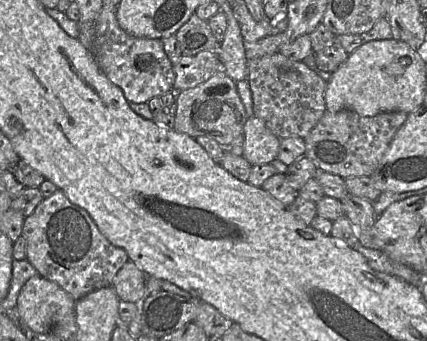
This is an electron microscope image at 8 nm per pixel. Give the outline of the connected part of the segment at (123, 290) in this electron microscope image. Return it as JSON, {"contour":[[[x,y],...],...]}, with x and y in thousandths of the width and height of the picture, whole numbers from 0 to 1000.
{"contour":[[[300,762],[272,804],[262,839],[281,880],[321,889],[340,859],[342,804],[307,762]]]}

